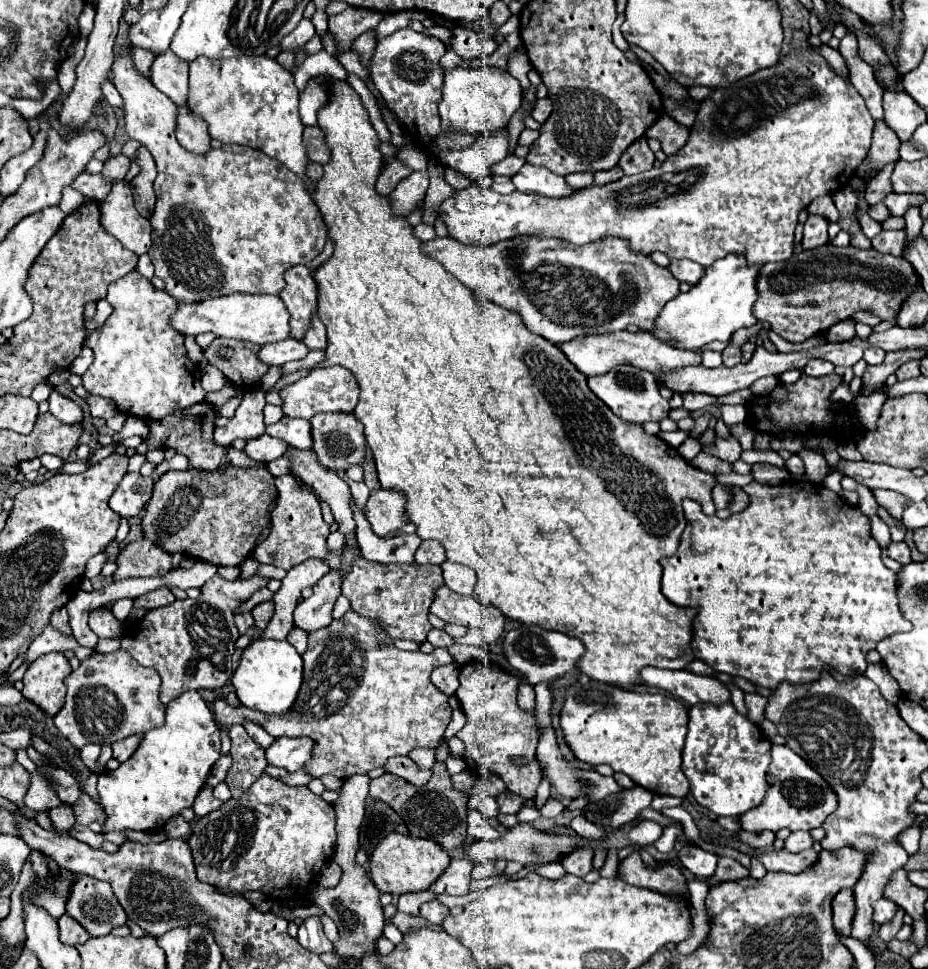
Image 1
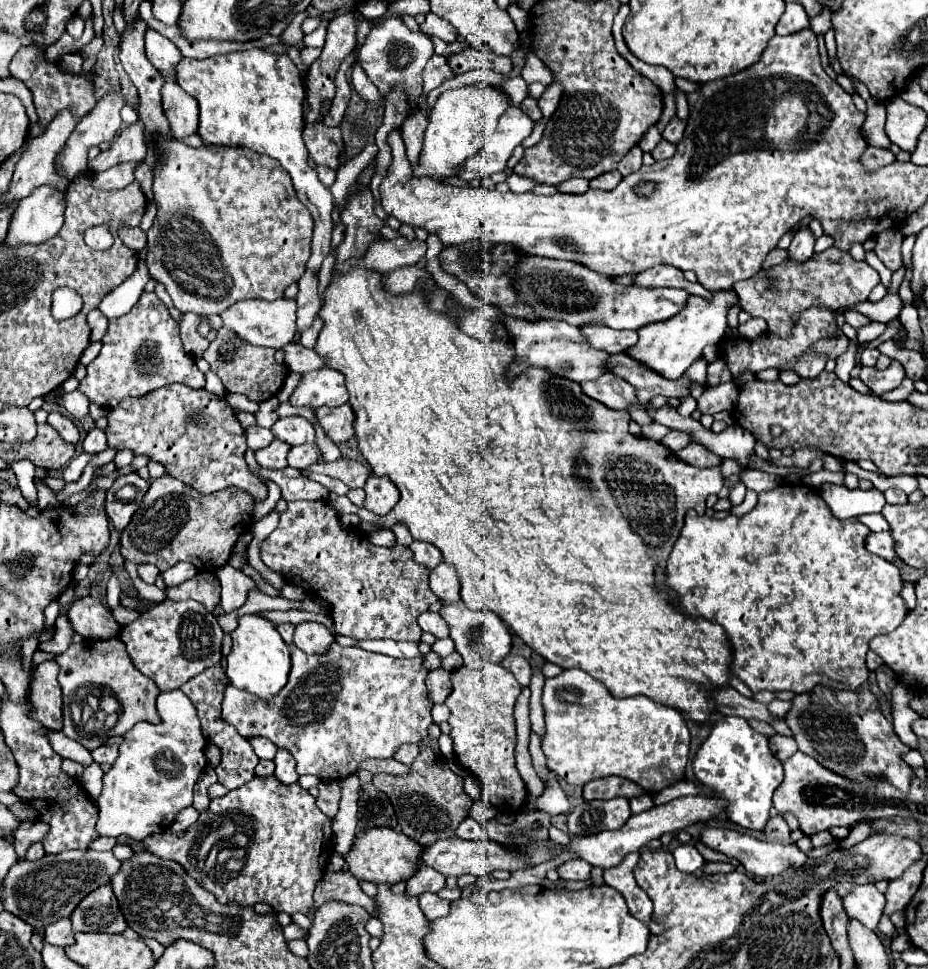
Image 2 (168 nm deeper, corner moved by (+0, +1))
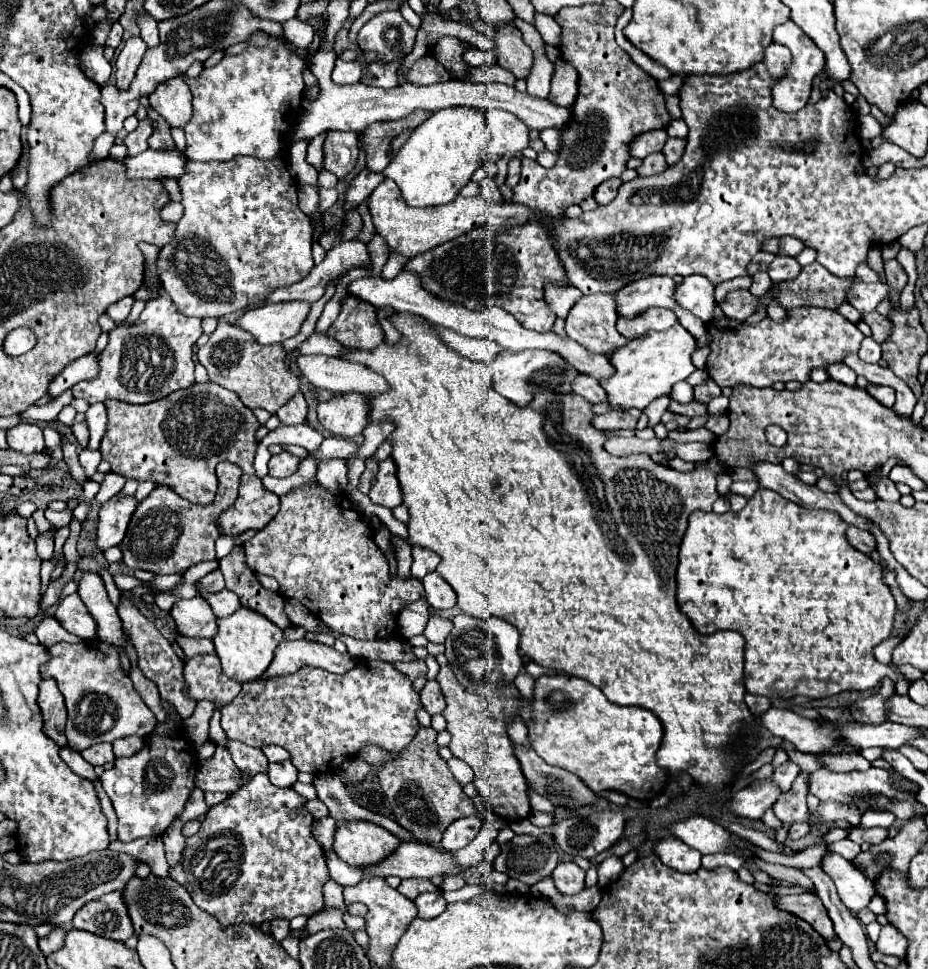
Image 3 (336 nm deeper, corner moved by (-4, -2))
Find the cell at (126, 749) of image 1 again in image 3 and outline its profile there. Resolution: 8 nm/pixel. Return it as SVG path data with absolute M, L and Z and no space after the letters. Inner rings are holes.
M97 744L97 746L89 746L85 750L81 750L81 756L91 764L91 766L103 766L107 762L113 762L113 748L111 744Z

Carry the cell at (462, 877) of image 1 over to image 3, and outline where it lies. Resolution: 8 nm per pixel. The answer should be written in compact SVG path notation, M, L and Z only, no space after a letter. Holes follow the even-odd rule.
M409 878L409 880L401 880L397 890L405 898L415 900L417 894L421 894L421 892L433 892L433 890L437 890L437 886L433 886L429 880L423 880L423 878Z

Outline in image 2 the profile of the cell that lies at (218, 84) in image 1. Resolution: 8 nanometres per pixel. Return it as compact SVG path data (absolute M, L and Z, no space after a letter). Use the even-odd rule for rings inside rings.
M249 49L227 55L213 55L207 59L185 57L179 63L177 83L199 103L199 135L207 145L249 147L251 151L277 159L291 175L297 199L311 211L315 221L311 243L313 253L309 257L305 275L299 279L299 295L295 299L299 305L297 331L307 331L323 305L319 295L319 269L331 251L333 195L323 183L319 183L315 169L309 167L309 153L301 137L305 127L305 87L299 69L287 55L275 55L265 49Z

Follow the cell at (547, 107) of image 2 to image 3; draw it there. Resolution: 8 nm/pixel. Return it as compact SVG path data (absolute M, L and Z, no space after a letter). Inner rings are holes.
M561 56L555 60L549 100L559 106L573 106L577 98L577 72Z

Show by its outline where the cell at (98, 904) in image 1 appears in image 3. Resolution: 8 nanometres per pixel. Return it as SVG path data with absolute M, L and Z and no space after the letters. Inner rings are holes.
M123 892L105 894L89 902L81 910L77 910L71 924L79 930L87 930L97 936L119 940L119 942L125 942L135 934L123 900Z

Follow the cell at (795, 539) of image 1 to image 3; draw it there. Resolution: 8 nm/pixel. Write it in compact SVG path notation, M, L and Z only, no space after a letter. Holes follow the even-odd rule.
M759 488L747 506L739 512L727 512L727 514L715 514L715 512L693 512L689 516L689 528L683 536L681 550L679 550L679 566L677 566L677 602L679 610L689 616L689 622L695 626L701 634L711 634L717 630L735 630L745 638L745 686L749 694L761 694L767 698L783 698L789 700L793 696L809 696L809 698L827 698L835 696L843 690L869 690L879 684L885 676L889 676L893 670L873 656L873 648L889 638L893 628L893 618L897 612L895 598L891 590L883 584L881 566L877 566L867 554L857 552L845 538L845 530L849 526L841 522L839 514L833 514L829 510L807 510L801 508L781 494Z

